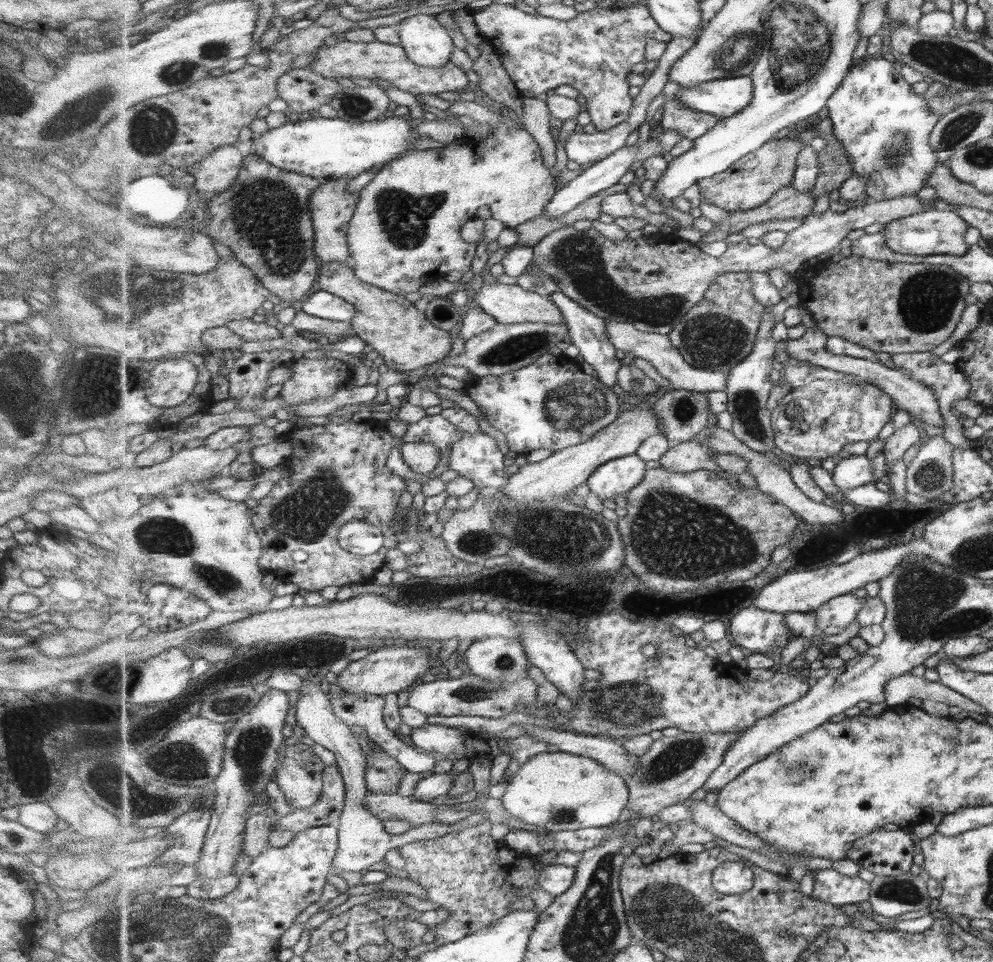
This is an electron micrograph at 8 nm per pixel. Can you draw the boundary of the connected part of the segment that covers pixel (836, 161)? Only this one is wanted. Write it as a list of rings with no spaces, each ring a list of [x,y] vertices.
[[[827,117],[816,123],[813,134],[827,141],[825,150],[819,154],[818,181],[812,190],[813,196],[819,198],[825,193],[833,192],[853,175],[853,161],[847,155],[845,146],[835,136],[833,124]]]

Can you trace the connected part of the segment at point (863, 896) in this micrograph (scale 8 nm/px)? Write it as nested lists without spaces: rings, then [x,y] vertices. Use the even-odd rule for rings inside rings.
[[[831,868],[809,871],[808,874],[814,876],[812,895],[817,900],[835,906],[855,904],[867,908],[871,883],[863,880],[858,874],[845,876],[839,870]]]

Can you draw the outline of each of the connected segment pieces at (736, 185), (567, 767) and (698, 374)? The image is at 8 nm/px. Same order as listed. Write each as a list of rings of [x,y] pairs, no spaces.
[[[800,135],[798,138],[782,138],[767,142],[760,150],[749,154],[738,161],[731,169],[705,178],[698,182],[701,199],[707,200],[722,208],[728,213],[741,210],[752,210],[765,204],[773,198],[779,190],[792,184],[797,171],[797,161],[803,155],[808,136]]]
[[[545,751],[520,765],[501,800],[507,813],[527,824],[559,832],[615,824],[630,804],[630,793],[626,780],[596,759],[569,751]]]
[[[606,318],[605,322],[609,340],[617,350],[621,350],[623,353],[631,352],[635,357],[643,358],[649,362],[661,376],[671,382],[673,388],[694,392],[711,392],[711,390],[726,392],[729,373],[701,370],[687,363],[681,351],[673,346],[668,334],[643,332],[632,322],[619,322],[612,318]]]

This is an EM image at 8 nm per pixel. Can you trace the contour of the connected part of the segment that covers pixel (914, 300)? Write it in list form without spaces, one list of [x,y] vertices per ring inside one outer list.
[[[853,254],[837,262],[816,263],[797,276],[797,284],[799,305],[814,317],[827,336],[840,336],[873,352],[890,354],[931,352],[947,342],[961,322],[967,308],[965,296],[972,288],[970,278],[946,264],[890,263]]]

